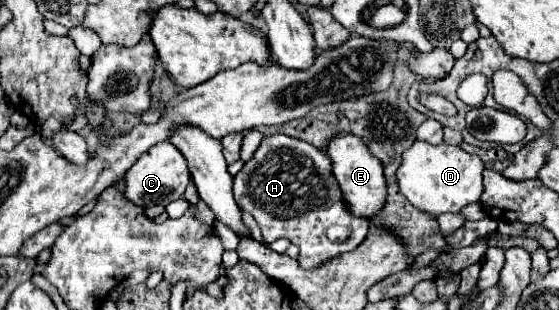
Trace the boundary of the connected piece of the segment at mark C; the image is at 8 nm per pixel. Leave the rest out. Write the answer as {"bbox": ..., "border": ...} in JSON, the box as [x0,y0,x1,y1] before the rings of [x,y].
{"bbox":[123,142,191,206],"border":[[[163,142],[153,146],[149,152],[145,152],[137,164],[125,174],[125,190],[123,196],[137,204],[137,206],[167,206],[173,200],[179,200],[185,192],[185,186],[189,182],[191,174],[189,174],[189,166],[185,164],[185,156],[171,144],[171,142]]]}

